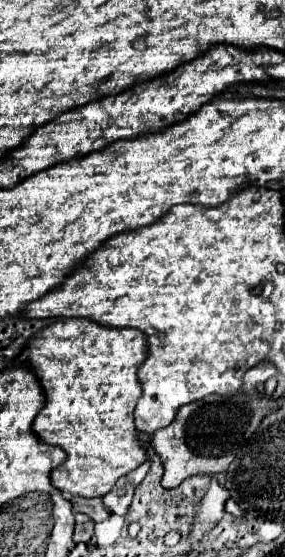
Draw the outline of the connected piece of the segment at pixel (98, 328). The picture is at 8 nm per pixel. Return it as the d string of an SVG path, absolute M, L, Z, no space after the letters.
M63 319L63 321L55 321L51 325L47 325L37 337L31 337L29 343L29 357L27 357L27 365L31 367L31 371L35 373L35 377L39 379L41 387L43 387L43 393L45 393L45 407L39 411L39 415L35 417L33 421L33 433L47 445L57 445L61 447L65 453L67 453L67 459L51 471L51 483L55 489L59 489L61 493L69 493L71 497L103 497L111 491L111 487L115 485L115 481L123 475L127 475L129 471L137 469L143 461L145 461L145 451L139 447L139 441L137 441L137 429L135 429L135 423L133 423L133 409L141 397L141 383L137 379L137 367L139 363L145 361L145 355L147 355L147 349L145 349L145 335L143 333L137 333L137 329L111 329L111 327L103 327L103 325L97 325L89 319Z

